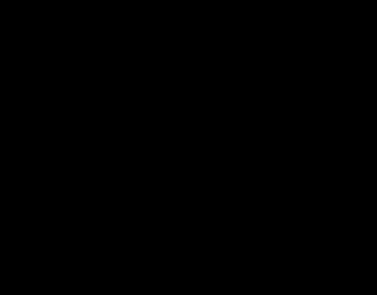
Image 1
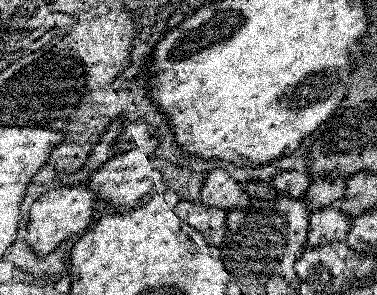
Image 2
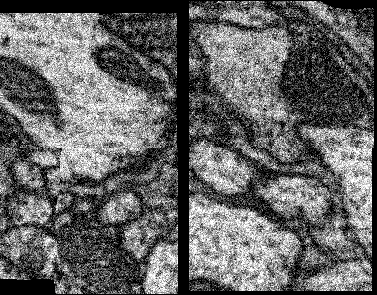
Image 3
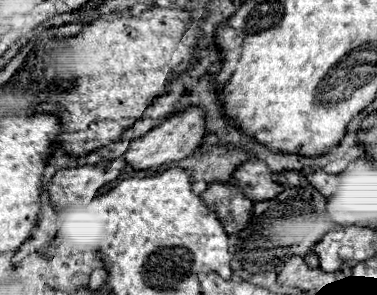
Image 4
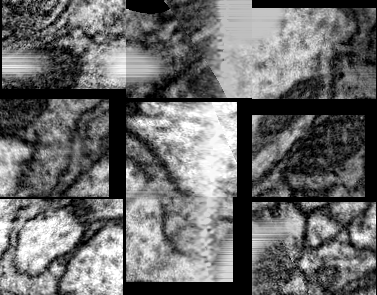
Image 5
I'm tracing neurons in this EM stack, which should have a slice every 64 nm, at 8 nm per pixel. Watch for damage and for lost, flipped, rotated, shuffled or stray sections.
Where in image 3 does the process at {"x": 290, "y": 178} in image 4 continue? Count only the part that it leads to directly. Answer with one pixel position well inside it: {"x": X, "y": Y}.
{"x": 80, "y": 206}

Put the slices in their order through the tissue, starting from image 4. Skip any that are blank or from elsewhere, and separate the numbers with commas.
4, 3, 2, 5

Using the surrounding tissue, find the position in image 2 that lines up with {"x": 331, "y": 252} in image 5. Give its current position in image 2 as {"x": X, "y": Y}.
{"x": 326, "y": 260}

